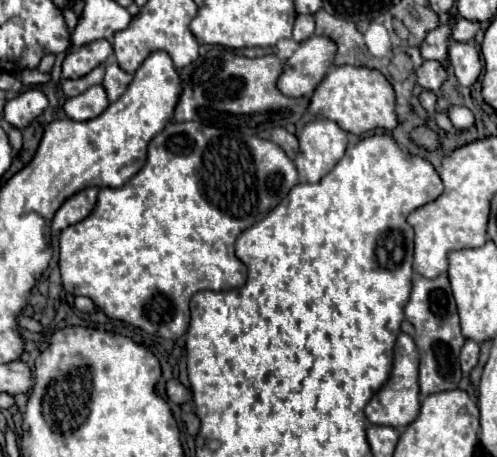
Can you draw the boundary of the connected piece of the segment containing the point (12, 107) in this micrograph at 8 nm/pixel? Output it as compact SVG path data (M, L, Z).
M28 88L20 92L16 98L8 100L4 108L4 118L16 126L16 128L26 128L34 118L38 118L48 106L48 98L40 88Z

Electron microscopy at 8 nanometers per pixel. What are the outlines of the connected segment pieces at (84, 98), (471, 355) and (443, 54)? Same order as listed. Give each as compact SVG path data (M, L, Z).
M98 84L98 86L90 86L86 92L74 96L74 98L66 98L64 112L68 118L82 122L82 120L92 120L92 118L100 116L100 112L104 112L106 106L108 106L106 92Z
M466 340L460 354L460 364L462 364L464 374L468 374L478 364L478 356L480 356L480 346L474 340Z
M452 16L446 24L438 26L436 30L432 30L432 32L426 36L424 44L420 46L422 58L426 58L426 60L436 60L436 62L440 62L446 70L448 70L448 66L450 66L450 64L448 64L448 38L450 38L450 32L452 32L454 22L456 22L456 18Z

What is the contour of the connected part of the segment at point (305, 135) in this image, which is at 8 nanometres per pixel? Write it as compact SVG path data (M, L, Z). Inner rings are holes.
M312 120L298 134L300 152L294 160L300 180L316 184L346 152L346 132L332 120Z

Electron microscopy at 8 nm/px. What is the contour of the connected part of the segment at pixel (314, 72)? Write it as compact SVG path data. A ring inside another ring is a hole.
M322 36L308 38L288 58L276 88L288 98L310 98L332 66L334 54L336 48L332 48L332 40L324 40Z

